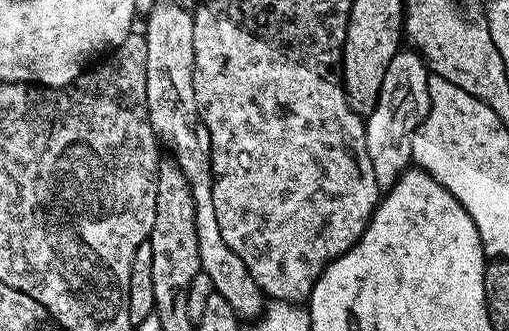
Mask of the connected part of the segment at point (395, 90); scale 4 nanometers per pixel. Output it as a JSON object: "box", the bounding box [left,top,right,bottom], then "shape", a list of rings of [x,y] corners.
{"box":[364,51,430,191],"shape":[[[399,51],[390,60],[377,105],[364,122],[366,151],[370,155],[370,163],[374,166],[374,179],[382,191],[391,189],[392,184],[412,165],[414,131],[418,131],[418,127],[426,119],[430,107],[430,70],[419,53],[407,52]]]}

